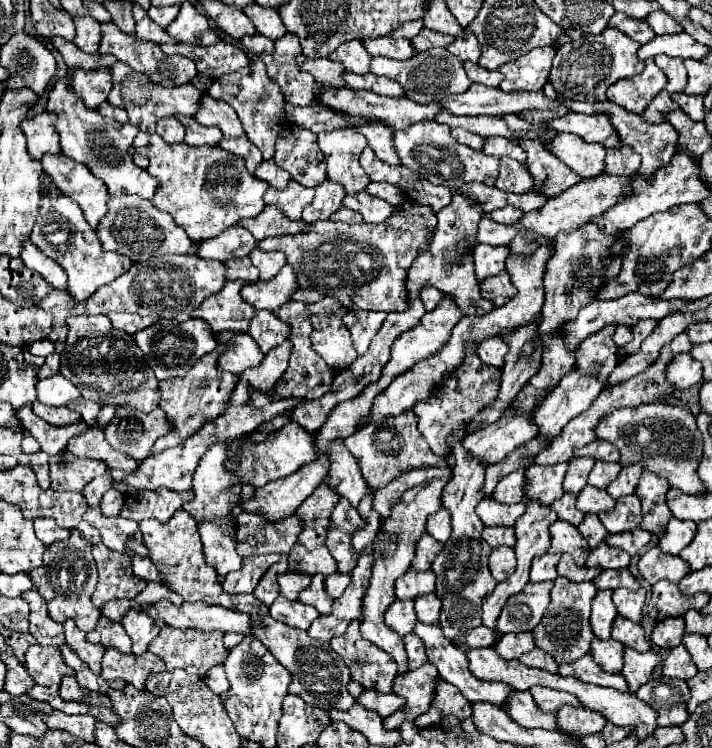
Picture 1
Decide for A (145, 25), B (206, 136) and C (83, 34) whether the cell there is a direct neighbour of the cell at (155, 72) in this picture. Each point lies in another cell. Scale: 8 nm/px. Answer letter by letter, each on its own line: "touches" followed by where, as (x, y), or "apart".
A: touches (147, 41)
B: apart
C: touches (101, 37)

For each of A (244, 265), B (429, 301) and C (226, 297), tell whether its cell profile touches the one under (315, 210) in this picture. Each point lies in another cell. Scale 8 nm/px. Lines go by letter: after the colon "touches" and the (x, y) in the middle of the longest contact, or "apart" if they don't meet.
A: apart
B: apart
C: apart

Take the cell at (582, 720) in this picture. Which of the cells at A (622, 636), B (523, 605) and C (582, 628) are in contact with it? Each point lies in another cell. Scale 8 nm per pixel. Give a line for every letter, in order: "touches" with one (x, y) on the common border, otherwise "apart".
A: apart
B: apart
C: apart

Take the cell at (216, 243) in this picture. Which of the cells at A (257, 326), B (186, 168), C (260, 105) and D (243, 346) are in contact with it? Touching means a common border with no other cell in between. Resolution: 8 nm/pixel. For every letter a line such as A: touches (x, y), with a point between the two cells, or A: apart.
A: apart
B: touches (219, 233)
C: apart
D: apart

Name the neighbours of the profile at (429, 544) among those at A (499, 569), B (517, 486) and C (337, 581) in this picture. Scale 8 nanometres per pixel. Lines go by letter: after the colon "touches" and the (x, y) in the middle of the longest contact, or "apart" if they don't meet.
A: apart
B: apart
C: apart

